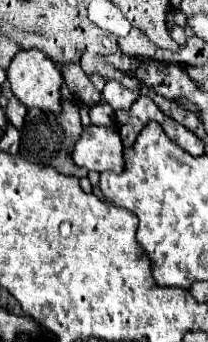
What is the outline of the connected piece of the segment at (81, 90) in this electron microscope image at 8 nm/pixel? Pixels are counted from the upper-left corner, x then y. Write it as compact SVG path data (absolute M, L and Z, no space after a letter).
M68 62L68 64L60 64L58 66L68 90L78 96L84 104L98 104L100 94L98 90L92 86L92 82L88 80L88 76L82 72L82 68L76 62Z

